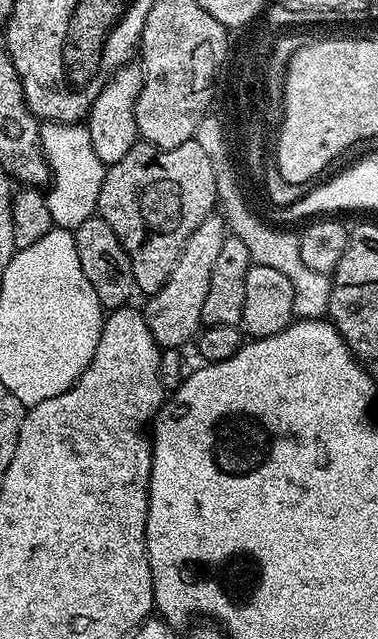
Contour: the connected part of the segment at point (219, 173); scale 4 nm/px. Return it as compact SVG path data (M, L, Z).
M216 118L201 119L195 137L198 146L210 158L213 167L214 180L218 191L218 200L225 223L231 235L242 238L247 250L251 254L253 263L271 266L281 270L290 284L294 286L294 306L299 319L321 319L327 315L329 296L332 293L331 277L327 273L310 270L302 262L300 237L297 233L290 233L268 226L260 220L247 206L242 188L238 182L238 170L233 164L232 152L224 152L224 138Z

